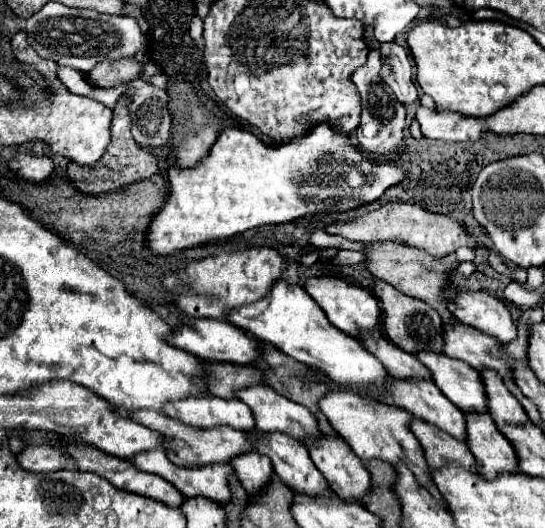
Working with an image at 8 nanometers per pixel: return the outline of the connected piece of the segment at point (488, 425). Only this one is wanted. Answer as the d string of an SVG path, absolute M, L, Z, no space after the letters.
M466 415L468 421L468 447L476 457L478 463L478 473L492 481L500 473L514 473L518 471L518 455L512 447L512 443L498 431L496 423L492 421L490 415L486 417L470 417Z

